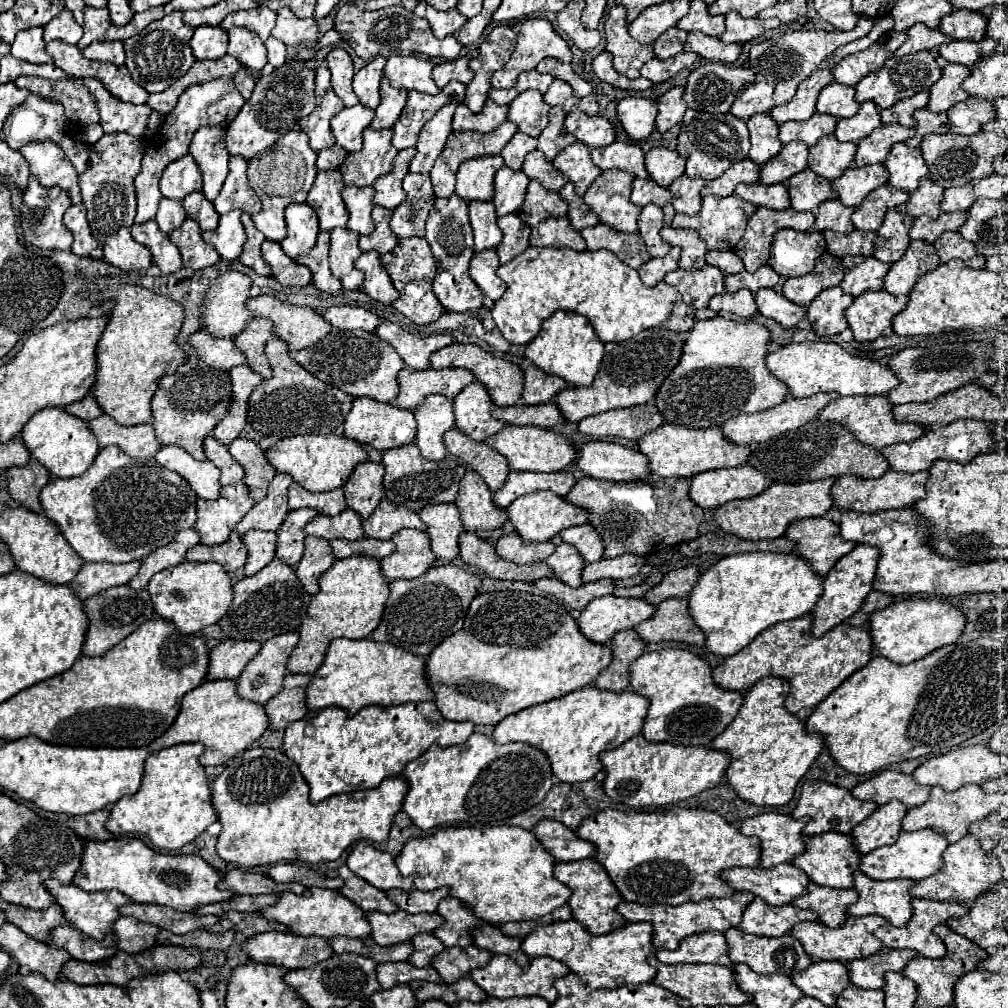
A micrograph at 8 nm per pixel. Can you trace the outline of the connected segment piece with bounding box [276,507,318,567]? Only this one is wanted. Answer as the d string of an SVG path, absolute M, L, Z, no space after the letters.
M310 507L288 513L284 527L280 527L280 533L278 533L278 549L276 549L278 559L282 559L284 563L288 563L292 567L298 565L298 561L304 555L304 537L306 537L304 527L316 515L318 515L318 511L310 509Z

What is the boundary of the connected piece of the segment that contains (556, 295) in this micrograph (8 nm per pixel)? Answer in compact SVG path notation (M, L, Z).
M528 247L524 253L520 253L516 259L510 263L504 263L498 267L498 275L502 281L508 283L508 289L504 295L492 305L492 319L498 325L500 333L504 335L506 341L514 345L526 345L530 343L538 331L544 319L548 319L556 309L566 309L584 315L596 335L600 337L602 343L608 341L626 341L638 335L644 329L656 327L664 323L672 311L674 301L678 299L678 291L664 281L656 283L654 287L644 287L640 283L638 273L624 265L612 251L608 249L598 249L598 251L572 251L572 249L556 249L556 247Z

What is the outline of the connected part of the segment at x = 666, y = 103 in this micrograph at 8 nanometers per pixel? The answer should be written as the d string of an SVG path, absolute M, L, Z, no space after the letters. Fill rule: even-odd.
M674 87L668 93L664 93L658 99L658 117L656 117L656 127L660 133L670 131L674 125L678 125L684 117L686 111L686 101L684 101L684 87Z

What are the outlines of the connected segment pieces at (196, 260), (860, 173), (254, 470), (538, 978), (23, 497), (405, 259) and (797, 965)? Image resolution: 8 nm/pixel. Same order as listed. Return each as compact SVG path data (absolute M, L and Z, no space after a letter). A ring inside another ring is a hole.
M190 217L170 233L170 239L178 245L182 263L188 269L206 269L220 259L218 251L206 243L200 233L200 225Z
M884 165L848 167L838 179L832 181L832 187L844 205L858 207L870 191L884 185L886 181L888 181L888 171Z
M238 437L236 441L232 441L228 445L232 457L236 461L240 461L240 465L246 471L246 479L244 483L248 485L248 489L252 489L252 497L254 501L262 501L266 497L268 485L272 481L272 475L276 473L270 465L270 461L266 459L264 451L260 449L260 445L252 439L244 439Z
M492 955L490 961L488 961L488 965L472 969L472 973L468 973L468 975L486 991L488 997L506 999L506 997L516 997L516 995L538 995L538 997L546 999L548 1003L552 1003L554 1001L552 997L556 997L554 995L556 991L552 987L554 979L564 977L568 973L570 973L570 969L564 963L560 963L560 961L552 959L552 957L530 959L530 965L526 969L522 969L512 959L508 959L508 955Z
M30 459L24 467L12 467L8 469L8 485L10 485L10 495L12 499L20 501L26 509L42 513L42 503L40 503L40 491L42 487L52 479L48 469L36 459Z
M424 237L400 239L398 245L392 251L382 255L382 265L390 273L392 283L396 287L396 291L400 293L400 297L392 303L394 309L404 313L416 325L434 323L444 313L444 307L440 305L436 295L432 293L432 281L434 281L434 275L436 275L436 259L434 259L430 245L426 243Z
M728 929L726 933L726 943L728 943L728 955L732 963L746 963L750 965L756 973L770 975L770 973L782 973L782 975L792 975L804 971L812 959L806 955L802 943L794 939L792 935L782 935L782 937L756 937L756 935L746 935L740 929Z

